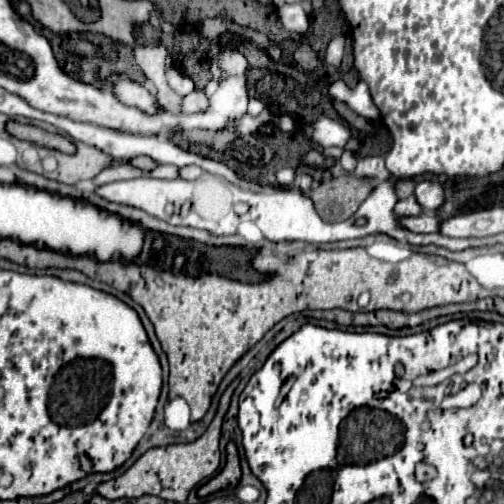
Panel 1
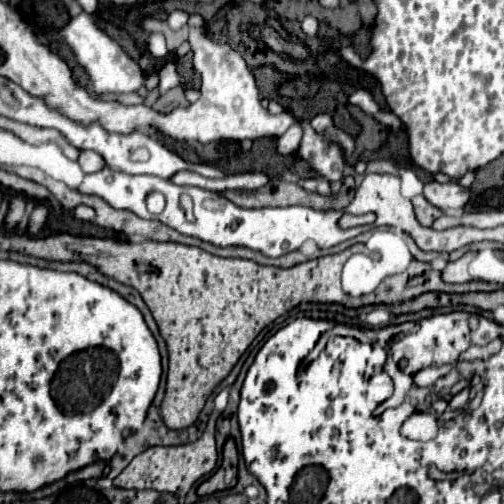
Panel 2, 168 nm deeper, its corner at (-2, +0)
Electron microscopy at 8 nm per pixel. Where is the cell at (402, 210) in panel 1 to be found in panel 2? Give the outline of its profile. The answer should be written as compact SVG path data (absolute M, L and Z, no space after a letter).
M422 194L420 196L414 196L412 198L412 204L414 204L414 214L416 214L416 220L422 224L422 226L430 226L442 212L438 208L434 208Z

